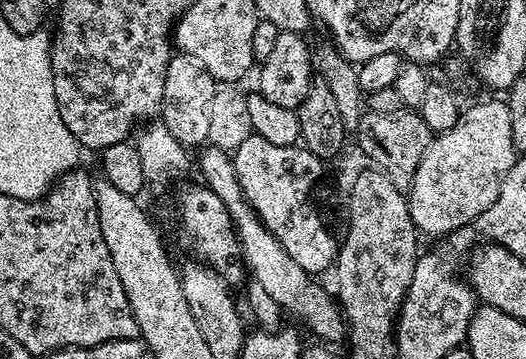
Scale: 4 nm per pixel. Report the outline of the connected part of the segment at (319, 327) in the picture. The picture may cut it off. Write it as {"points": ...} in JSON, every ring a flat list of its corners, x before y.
{"points":[[205,146,200,149,201,152,201,176,204,187,209,188,219,198,219,202,223,202,223,206,227,210,227,214,233,223,233,231,237,233,237,241,241,244,241,254,243,257,244,267,247,269,248,275,255,283,263,286,264,290,270,294,275,303,286,313,294,312,299,316,318,336,318,341,329,342,325,340,341,340,344,341,347,336,347,325,341,314,341,305,337,303,332,295,329,296,317,284,312,284,310,273,303,270,303,266,299,266,299,262,295,262,295,258,291,258,291,254,280,244,275,238,275,234,271,234,271,230,261,221,257,211,249,205,249,197,241,188,239,178,235,174,235,166,233,165,233,157,230,153,225,152,221,148]]}

